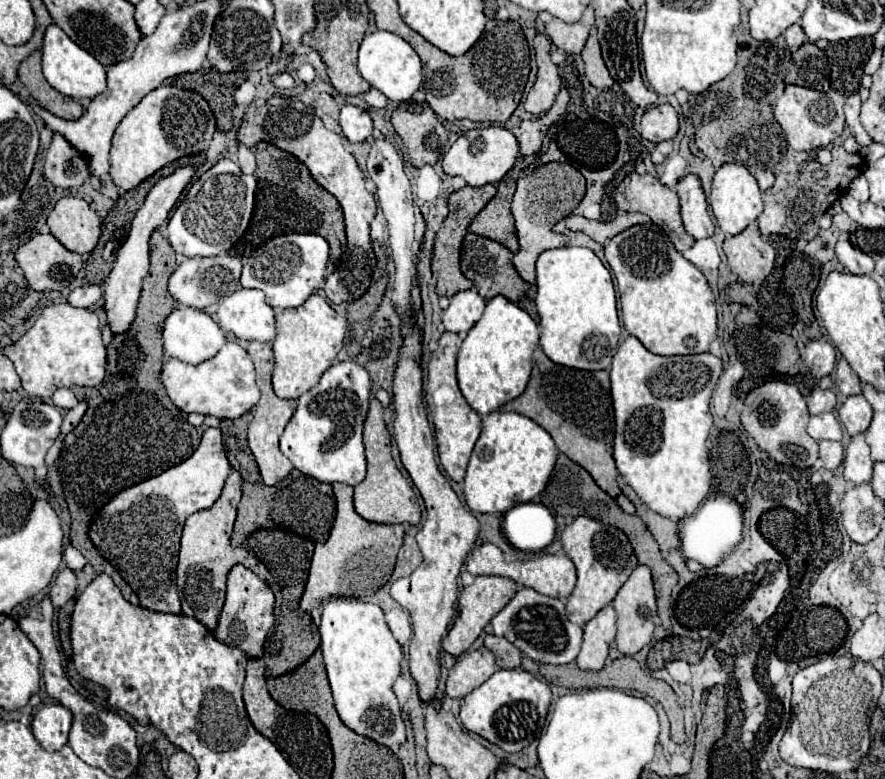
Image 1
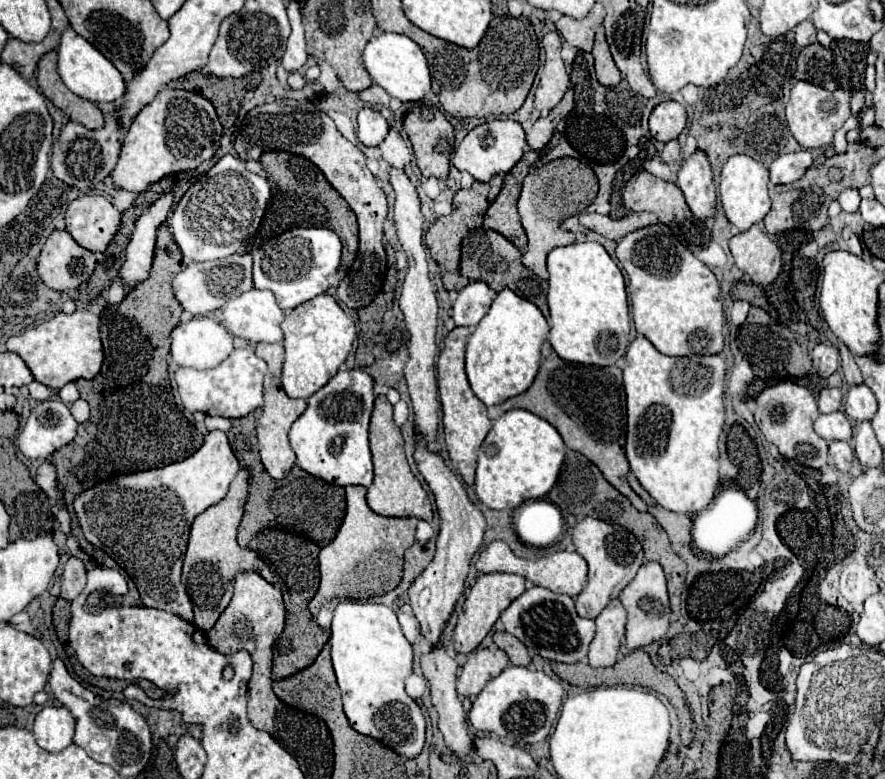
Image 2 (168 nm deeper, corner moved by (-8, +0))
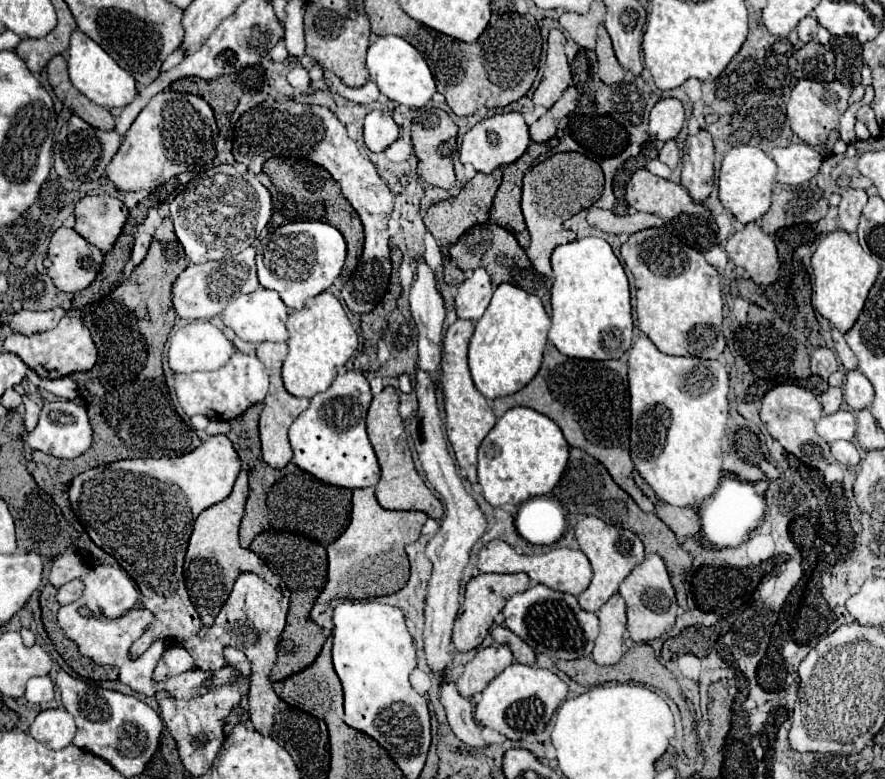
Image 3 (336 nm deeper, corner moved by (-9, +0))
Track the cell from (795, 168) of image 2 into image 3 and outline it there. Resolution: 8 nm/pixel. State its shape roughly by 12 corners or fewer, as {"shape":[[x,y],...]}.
{"shape":[[807,143],[775,147],[777,181],[799,185],[817,175],[821,155]]}

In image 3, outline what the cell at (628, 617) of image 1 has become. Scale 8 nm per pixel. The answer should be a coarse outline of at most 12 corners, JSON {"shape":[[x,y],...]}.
{"shape":[[659,555],[621,583],[627,631],[653,641],[675,625],[677,601]]}

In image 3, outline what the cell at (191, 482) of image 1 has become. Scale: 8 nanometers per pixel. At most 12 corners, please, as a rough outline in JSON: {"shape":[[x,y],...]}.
{"shape":[[225,435],[71,481],[91,541],[135,579],[157,637],[201,629],[183,583],[197,515],[229,497]]}

